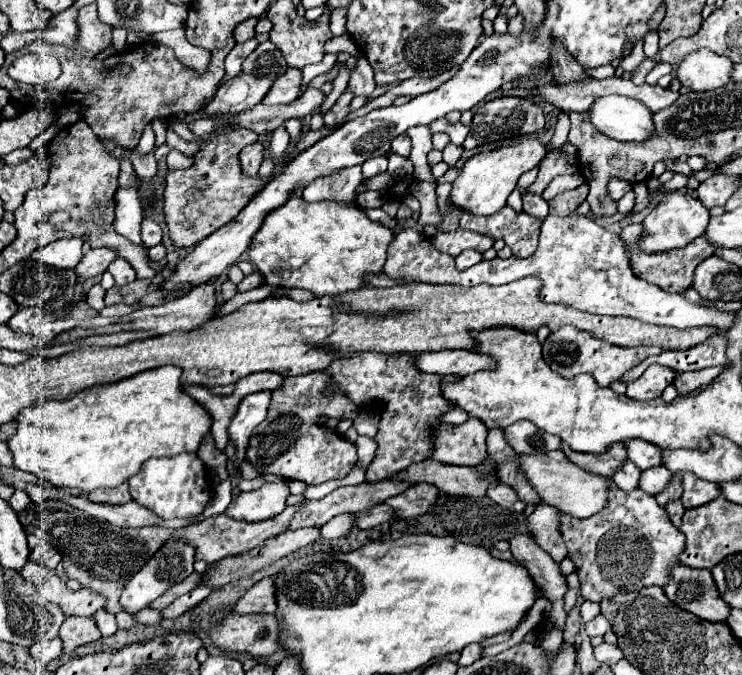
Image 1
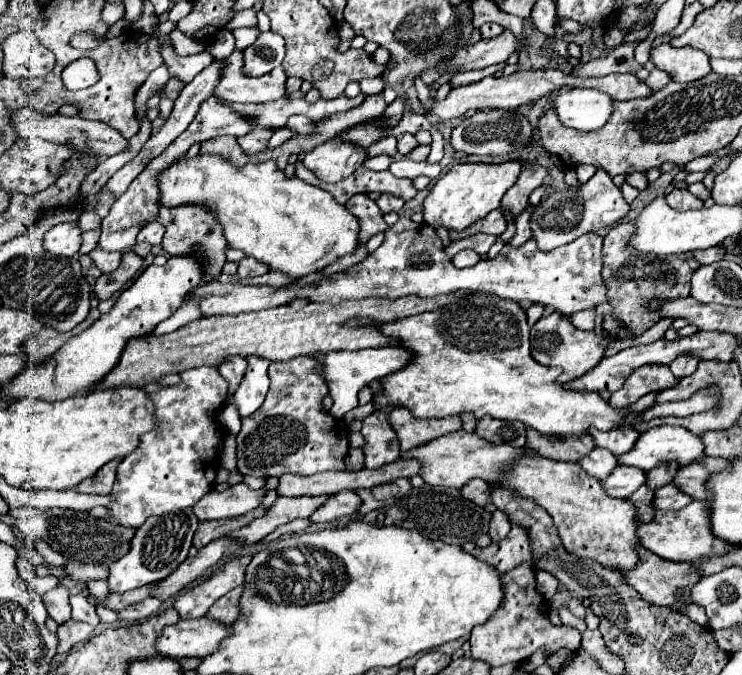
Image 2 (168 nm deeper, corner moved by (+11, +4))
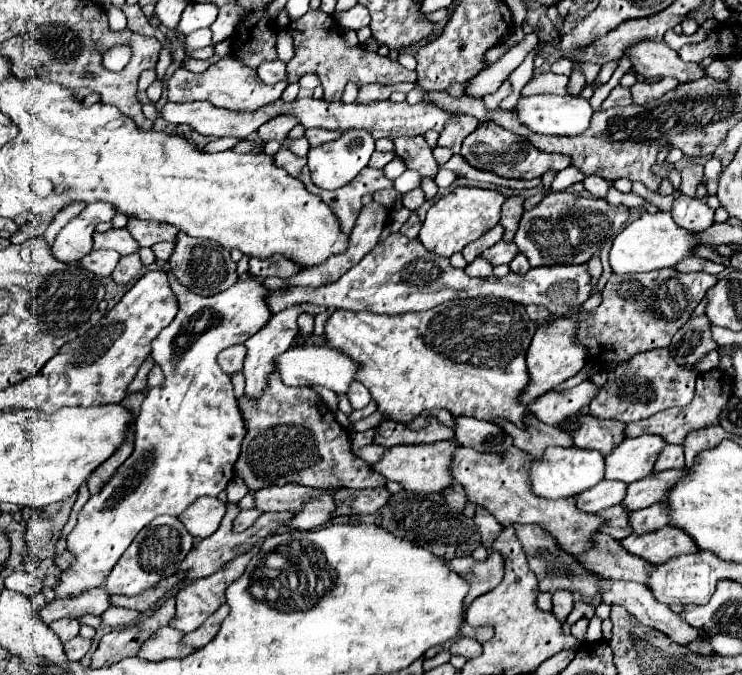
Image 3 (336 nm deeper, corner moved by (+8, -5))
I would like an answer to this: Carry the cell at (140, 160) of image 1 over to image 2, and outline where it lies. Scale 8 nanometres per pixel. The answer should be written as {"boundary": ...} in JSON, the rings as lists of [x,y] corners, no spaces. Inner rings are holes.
{"boundary":[[[30,106],[26,108],[18,108],[10,114],[10,126],[16,128],[18,136],[22,138],[32,138],[32,136],[40,136],[44,140],[52,140],[52,142],[64,142],[64,140],[72,140],[72,144],[76,144],[76,148],[92,148],[92,152],[100,154],[102,158],[108,158],[112,154],[118,154],[126,148],[126,138],[114,130],[112,126],[104,124],[104,122],[96,122],[96,120],[84,120],[80,116],[62,116],[62,114],[42,114]]]}

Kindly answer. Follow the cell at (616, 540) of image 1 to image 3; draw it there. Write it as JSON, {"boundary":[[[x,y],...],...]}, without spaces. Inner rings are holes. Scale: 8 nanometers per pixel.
{"boundary":[[[459,447],[455,451],[451,471],[455,481],[459,481],[465,487],[467,499],[491,511],[491,515],[495,515],[495,519],[501,525],[507,527],[513,523],[537,523],[557,539],[563,551],[571,555],[581,555],[591,551],[595,547],[595,535],[601,533],[605,519],[595,513],[583,513],[575,505],[575,497],[565,497],[565,499],[535,497],[535,493],[531,493],[531,471],[529,471],[531,465],[533,465],[533,457],[515,447],[499,455],[489,455]]]}

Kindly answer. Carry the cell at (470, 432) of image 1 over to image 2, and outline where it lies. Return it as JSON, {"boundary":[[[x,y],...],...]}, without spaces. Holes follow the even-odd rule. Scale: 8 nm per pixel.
{"boundary":[[[394,408],[390,412],[390,426],[400,438],[400,446],[406,452],[408,448],[420,446],[428,440],[444,436],[448,432],[460,430],[460,418],[436,418],[436,420],[416,420],[406,408]]]}

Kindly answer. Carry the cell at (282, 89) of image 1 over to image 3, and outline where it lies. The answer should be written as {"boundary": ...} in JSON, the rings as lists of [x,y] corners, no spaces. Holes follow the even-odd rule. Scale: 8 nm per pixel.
{"boundary":[[[225,55],[217,63],[209,65],[203,73],[193,73],[185,67],[179,67],[169,79],[169,101],[173,103],[209,101],[215,107],[225,107],[231,111],[255,111],[261,109],[263,105],[279,101],[285,87],[287,87],[285,81],[279,81],[275,85],[265,85],[263,81],[259,81],[255,69],[241,65],[241,61],[235,61],[235,57],[231,55]]]}

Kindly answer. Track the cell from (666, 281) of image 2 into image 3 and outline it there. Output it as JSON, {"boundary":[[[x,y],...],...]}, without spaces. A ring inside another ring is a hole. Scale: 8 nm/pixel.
{"boundary":[[[659,269],[633,275],[627,273],[627,277],[611,273],[607,285],[603,287],[603,301],[595,313],[577,313],[577,339],[589,347],[589,361],[595,363],[629,361],[641,351],[669,347],[675,331],[679,331],[689,321],[691,311],[715,283],[715,275],[675,273],[675,269]]]}

